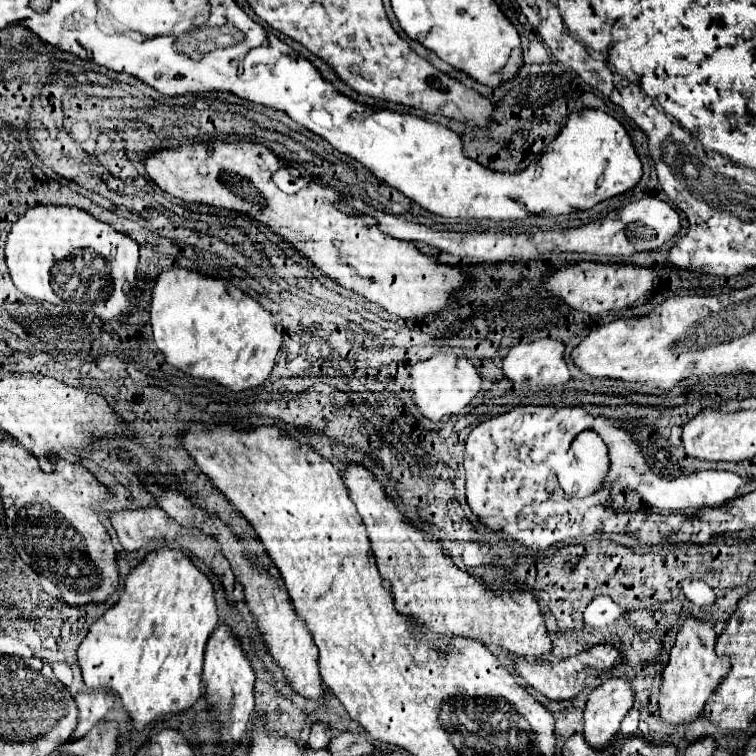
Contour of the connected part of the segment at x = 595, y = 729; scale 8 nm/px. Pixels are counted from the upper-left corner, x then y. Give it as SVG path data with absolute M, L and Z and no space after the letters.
M614 677L592 689L584 709L584 735L586 741L602 749L610 745L614 735L620 731L624 715L632 709L634 693L630 683L622 677Z

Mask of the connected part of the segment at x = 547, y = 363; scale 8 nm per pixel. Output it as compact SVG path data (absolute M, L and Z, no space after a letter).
M544 337L532 343L518 343L510 349L510 353L504 357L502 369L504 377L508 377L514 383L526 383L536 389L550 389L566 383L570 379L570 371L564 359L566 345L554 337Z

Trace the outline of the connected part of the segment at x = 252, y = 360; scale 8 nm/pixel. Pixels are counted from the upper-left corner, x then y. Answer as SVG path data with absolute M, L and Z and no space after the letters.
M180 265L154 279L150 323L154 341L170 365L192 377L214 379L232 391L262 385L282 343L272 315L256 299L220 277L206 277Z

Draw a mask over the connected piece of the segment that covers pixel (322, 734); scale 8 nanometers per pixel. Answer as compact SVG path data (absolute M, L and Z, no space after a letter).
M318 721L318 723L312 725L312 733L310 733L308 745L310 747L326 747L328 741L332 739L332 735L334 735L334 727L330 723Z

